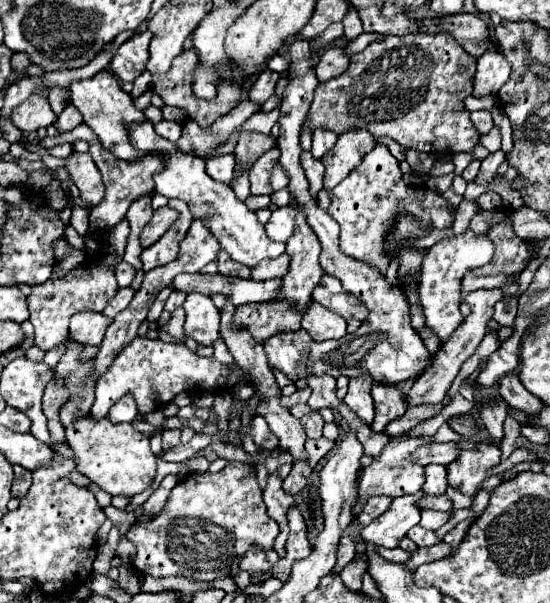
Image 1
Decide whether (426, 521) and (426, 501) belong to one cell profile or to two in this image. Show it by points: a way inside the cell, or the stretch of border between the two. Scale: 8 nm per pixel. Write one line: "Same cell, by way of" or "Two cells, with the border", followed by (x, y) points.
Two cells, with the border (420, 509), (433, 509), (451, 514)

